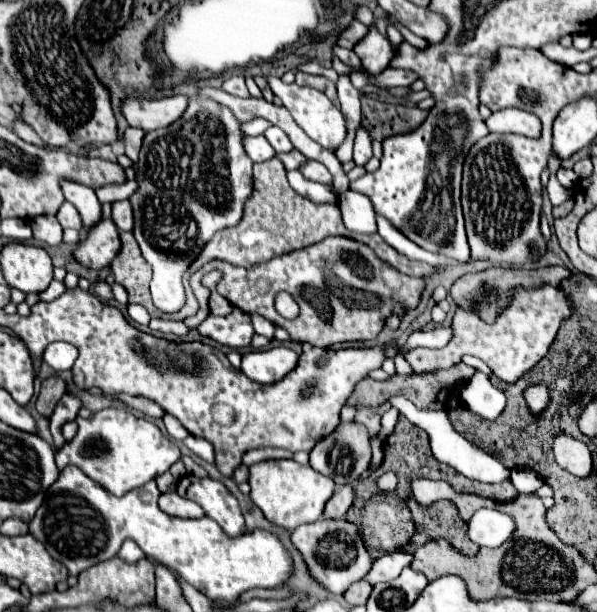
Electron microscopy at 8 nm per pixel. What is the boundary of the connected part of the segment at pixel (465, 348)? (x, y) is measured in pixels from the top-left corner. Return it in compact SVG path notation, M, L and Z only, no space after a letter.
M545 285L545 287L547 289L543 289L543 287L539 287L539 289L517 289L515 291L517 297L511 299L509 309L505 309L499 315L495 325L487 325L473 311L467 311L458 307L452 320L453 337L451 337L451 341L443 349L423 349L423 347L411 349L409 365L415 369L415 373L431 373L431 371L437 371L437 369L447 369L447 367L457 365L463 355L475 355L481 361L485 361L489 365L489 369L499 379L503 379L507 383L515 383L523 373L533 369L547 355L549 345L553 343L561 321L571 315L571 303L567 301L567 297L563 297L563 293L559 293L557 287L549 287L549 285Z

